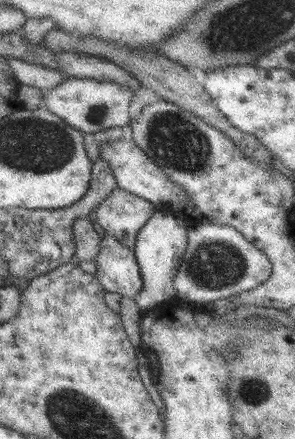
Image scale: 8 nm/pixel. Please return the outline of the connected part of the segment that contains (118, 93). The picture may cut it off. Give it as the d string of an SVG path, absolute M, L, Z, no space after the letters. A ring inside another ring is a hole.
M68 77L55 88L42 92L43 108L64 120L69 126L76 128L82 134L89 134L125 126L129 124L129 102L134 92L127 85L113 81L98 81Z

